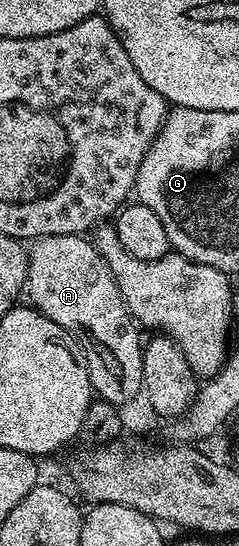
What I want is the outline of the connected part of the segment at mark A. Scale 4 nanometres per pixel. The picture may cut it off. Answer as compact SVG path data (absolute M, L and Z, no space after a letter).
M76 233L72 235L52 235L51 237L37 238L28 249L28 271L26 272L24 293L27 298L30 296L29 304L33 306L33 308L37 309L39 313L44 314L48 319L52 319L52 323L60 326L77 344L78 341L82 344L83 350L81 349L81 352L84 354L86 369L90 373L91 390L93 390L101 400L120 406L127 404L129 400L142 393L142 350L144 348L144 341L143 338L138 338L138 332L140 332L139 326L136 324L134 318L131 317L128 307L120 295L120 287L116 287L116 279L112 279L112 271L108 271L108 263L104 263L104 259L96 251L93 240Z

